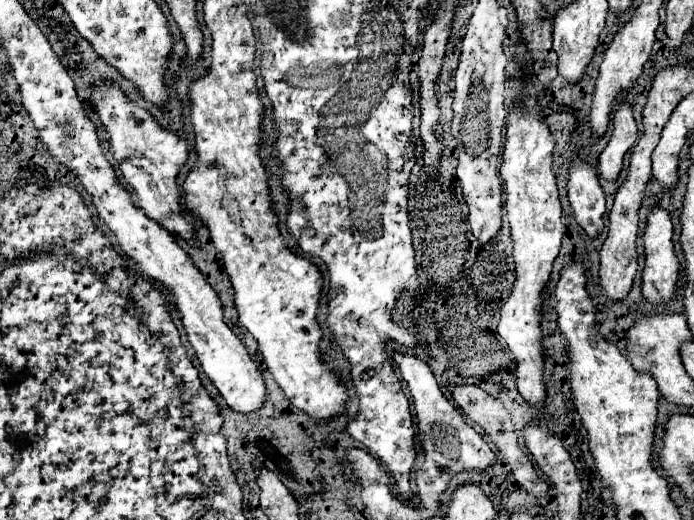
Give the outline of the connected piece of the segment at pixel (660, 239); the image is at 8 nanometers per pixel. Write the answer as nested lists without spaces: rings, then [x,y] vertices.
[[[660,204],[652,206],[652,212],[648,216],[648,224],[642,236],[644,244],[644,270],[642,270],[642,294],[652,302],[668,302],[674,296],[674,286],[678,282],[678,260],[674,254],[674,244],[672,244],[672,222],[670,214],[666,208]]]

